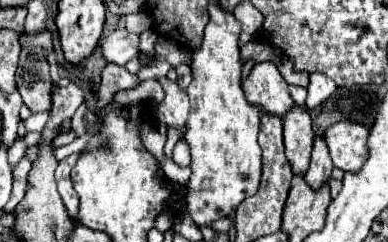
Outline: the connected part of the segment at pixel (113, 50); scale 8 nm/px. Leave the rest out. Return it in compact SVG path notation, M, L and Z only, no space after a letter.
M120 26L118 30L110 32L104 42L104 58L108 62L116 62L116 64L126 64L128 60L132 60L136 56L136 52L140 52L140 36L128 32L124 26Z

